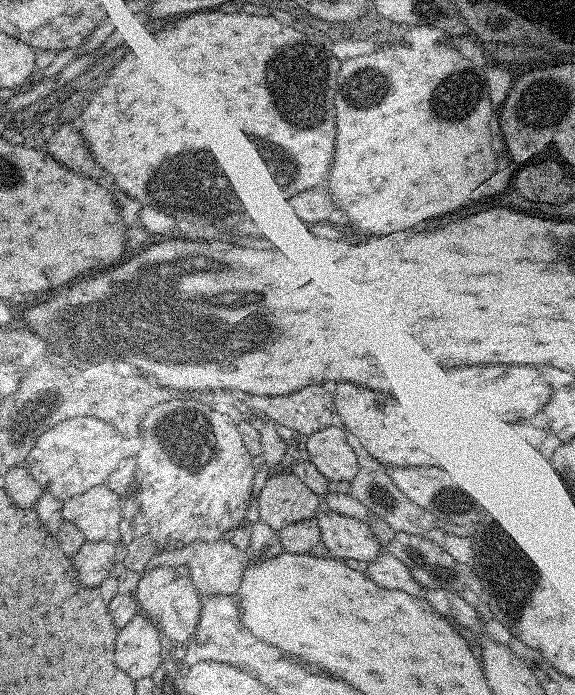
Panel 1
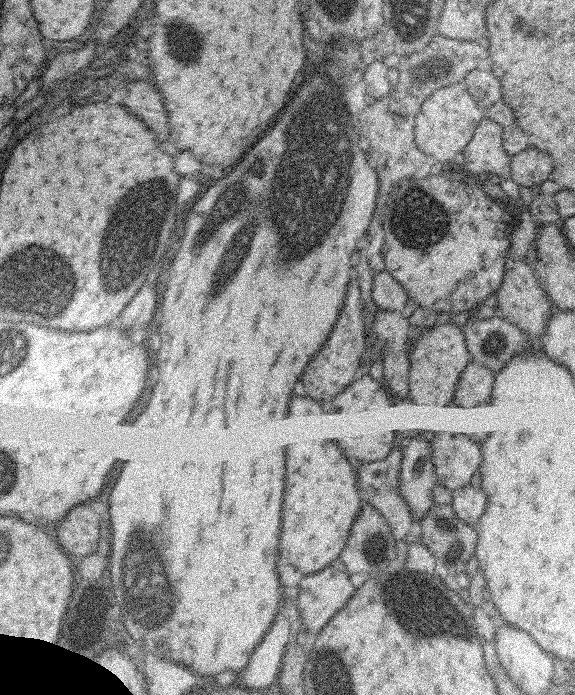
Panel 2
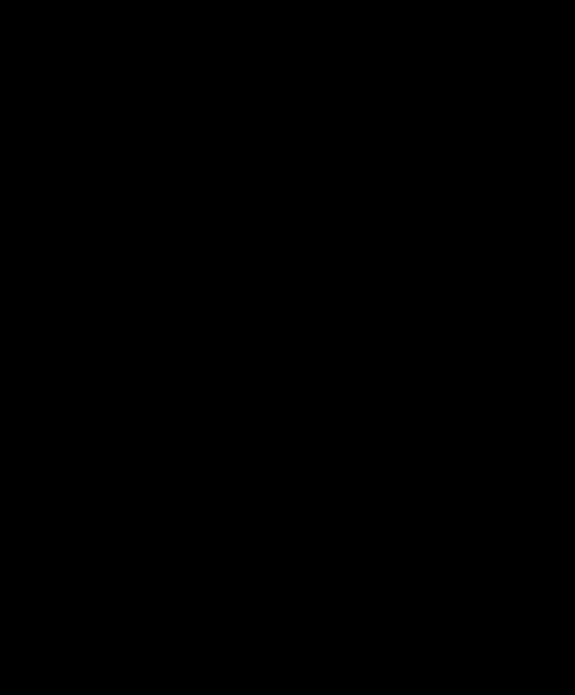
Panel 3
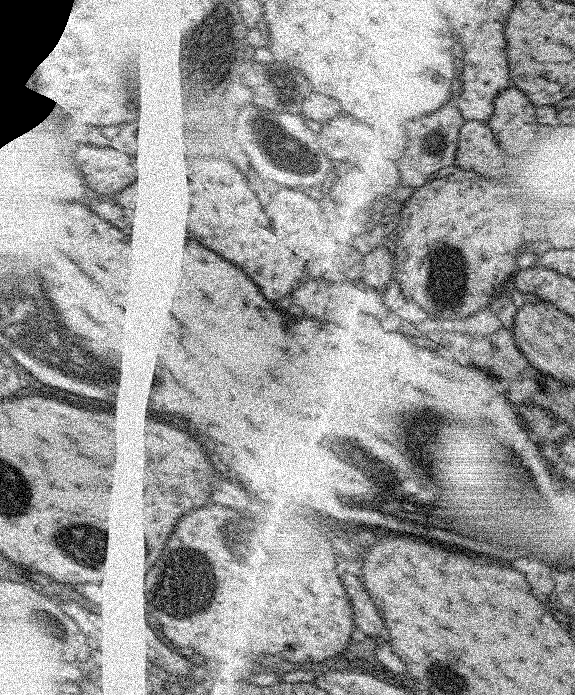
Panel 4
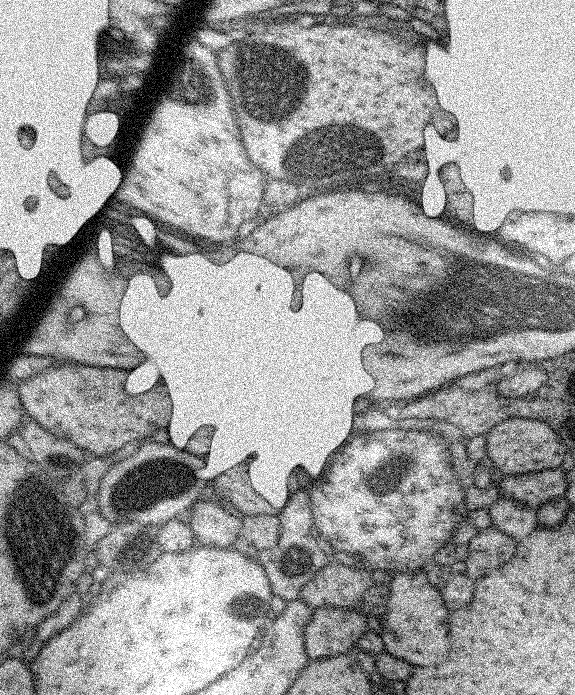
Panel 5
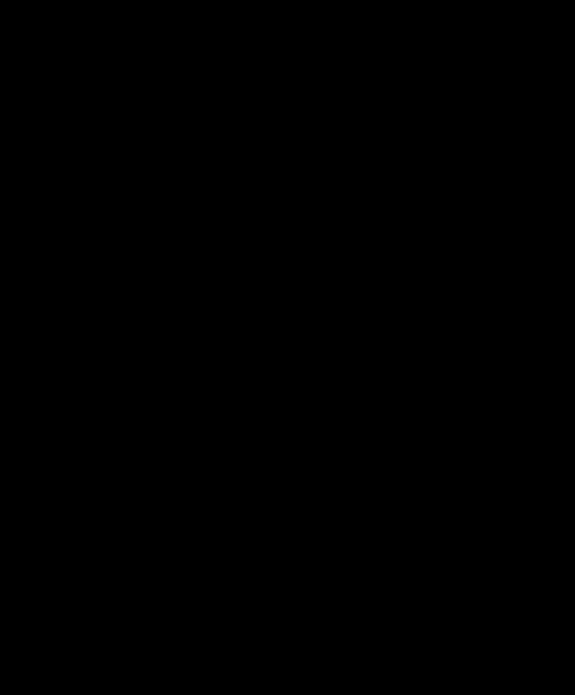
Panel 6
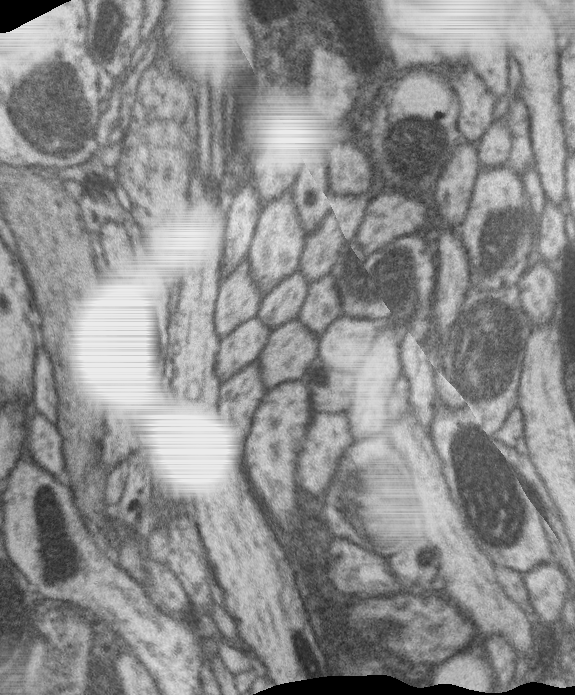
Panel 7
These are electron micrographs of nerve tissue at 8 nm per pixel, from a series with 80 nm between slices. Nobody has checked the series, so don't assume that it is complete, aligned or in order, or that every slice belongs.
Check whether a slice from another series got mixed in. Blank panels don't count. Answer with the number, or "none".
7

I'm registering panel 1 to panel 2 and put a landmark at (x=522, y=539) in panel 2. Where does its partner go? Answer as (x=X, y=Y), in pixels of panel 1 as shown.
(x=411, y=635)

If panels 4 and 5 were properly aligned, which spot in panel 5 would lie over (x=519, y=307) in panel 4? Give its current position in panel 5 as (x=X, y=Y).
(x=486, y=453)

